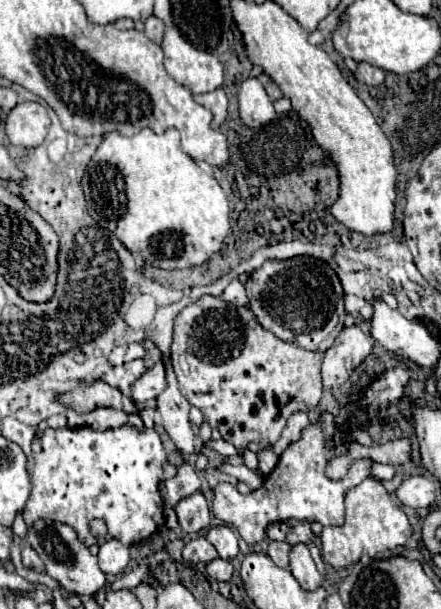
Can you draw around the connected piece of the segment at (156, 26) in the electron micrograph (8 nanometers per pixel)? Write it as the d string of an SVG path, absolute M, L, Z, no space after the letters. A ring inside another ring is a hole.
M150 16L146 22L144 22L144 32L146 32L146 36L150 38L150 40L154 40L156 44L160 44L162 42L162 36L164 36L164 24L162 24L162 20L160 18L156 18L156 16Z

